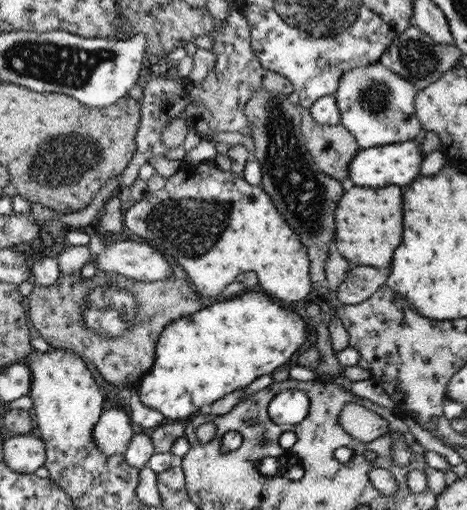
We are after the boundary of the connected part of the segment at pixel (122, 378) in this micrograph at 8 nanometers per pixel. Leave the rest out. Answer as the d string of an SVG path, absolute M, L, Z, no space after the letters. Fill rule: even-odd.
M59 270L59 277L47 287L38 285L31 280L33 287L26 297L30 326L34 327L51 348L63 349L75 353L80 358L87 359L103 379L117 387L135 387L136 381L146 373L155 355L155 345L160 338L163 328L191 313L199 311L198 294L189 283L183 279L176 279L171 273L168 279L157 281L133 281L117 273L101 273L94 270L94 275L85 278L78 272L76 275L65 275ZM85 284L90 291L84 294Z

